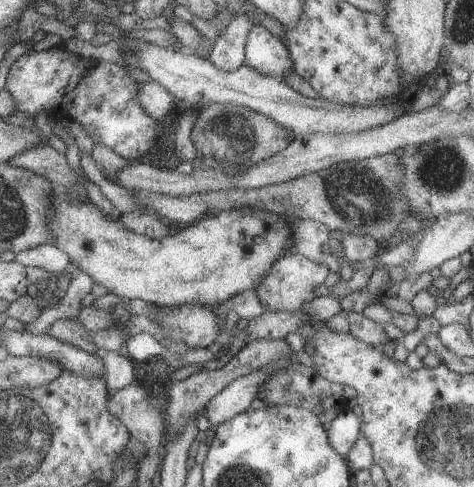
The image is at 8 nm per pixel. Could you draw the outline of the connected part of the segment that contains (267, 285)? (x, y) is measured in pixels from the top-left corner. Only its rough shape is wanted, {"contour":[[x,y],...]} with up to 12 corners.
{"contour":[[295,252],[252,289],[267,311],[293,313],[317,297],[325,265]]}

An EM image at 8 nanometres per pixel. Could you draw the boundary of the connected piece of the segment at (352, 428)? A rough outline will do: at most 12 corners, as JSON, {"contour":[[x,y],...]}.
{"contour":[[351,410],[325,428],[329,446],[344,457],[359,436]]}

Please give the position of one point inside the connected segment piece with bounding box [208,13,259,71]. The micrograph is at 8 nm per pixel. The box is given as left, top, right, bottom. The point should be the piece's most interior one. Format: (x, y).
(227, 51)

